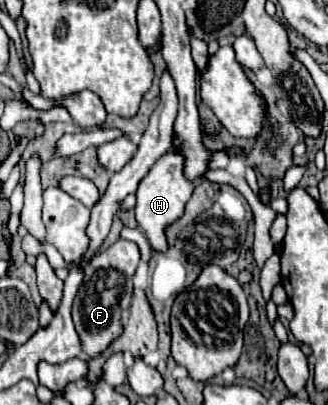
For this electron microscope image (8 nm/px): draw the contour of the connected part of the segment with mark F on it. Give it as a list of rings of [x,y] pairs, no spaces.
[[[32,235],[22,237],[22,249],[26,255],[36,255],[36,253],[40,253],[40,249],[44,249],[44,253],[48,255],[50,265],[54,269],[58,269],[58,267],[70,269],[74,265],[82,267],[84,279],[80,285],[80,293],[76,295],[74,305],[72,305],[72,321],[74,321],[74,327],[78,331],[82,351],[86,353],[86,357],[102,355],[108,349],[108,345],[122,335],[124,321],[128,319],[128,309],[132,303],[132,291],[134,291],[132,277],[136,273],[138,261],[140,261],[138,245],[132,241],[126,241],[126,239],[118,239],[114,245],[108,247],[108,251],[94,255],[88,263],[84,263],[84,261],[64,263],[62,255],[56,251],[54,245],[48,245],[48,243],[40,245],[40,241],[36,241]]]

